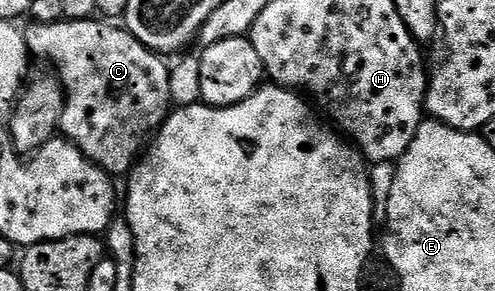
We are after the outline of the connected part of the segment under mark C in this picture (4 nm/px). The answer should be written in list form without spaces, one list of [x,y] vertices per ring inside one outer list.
[[[92,18],[89,20],[69,20],[61,19],[52,24],[36,24],[34,22],[28,23],[25,28],[25,35],[27,37],[27,49],[31,51],[32,57],[36,61],[52,60],[55,63],[54,71],[59,77],[60,84],[63,85],[63,113],[59,119],[59,132],[62,133],[66,139],[71,143],[76,144],[79,149],[85,154],[85,158],[89,158],[97,166],[101,166],[107,172],[111,173],[112,177],[120,178],[126,177],[131,169],[135,167],[137,161],[140,159],[141,153],[148,147],[149,141],[154,137],[155,133],[163,125],[163,121],[167,119],[169,113],[173,108],[173,101],[171,99],[171,74],[172,69],[167,68],[167,64],[162,55],[158,52],[152,52],[151,49],[146,48],[132,32],[128,32],[126,27],[119,26],[114,28],[114,23],[104,22],[99,18]]]

